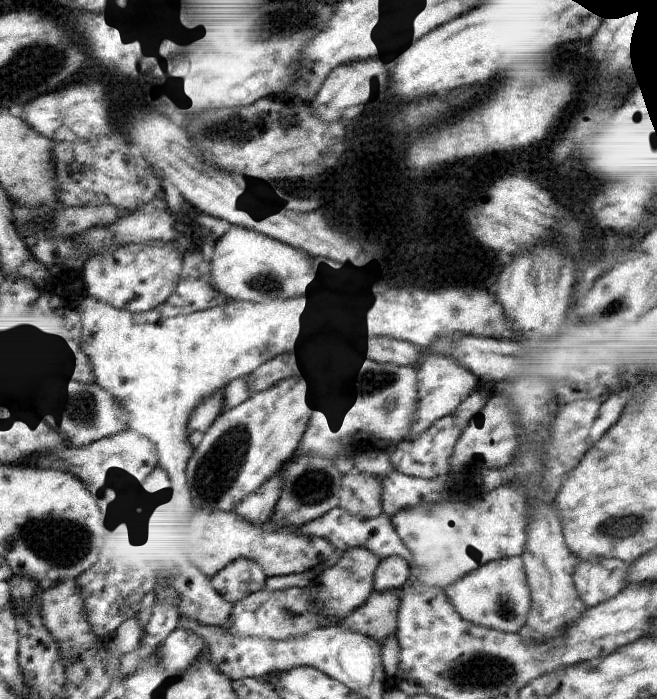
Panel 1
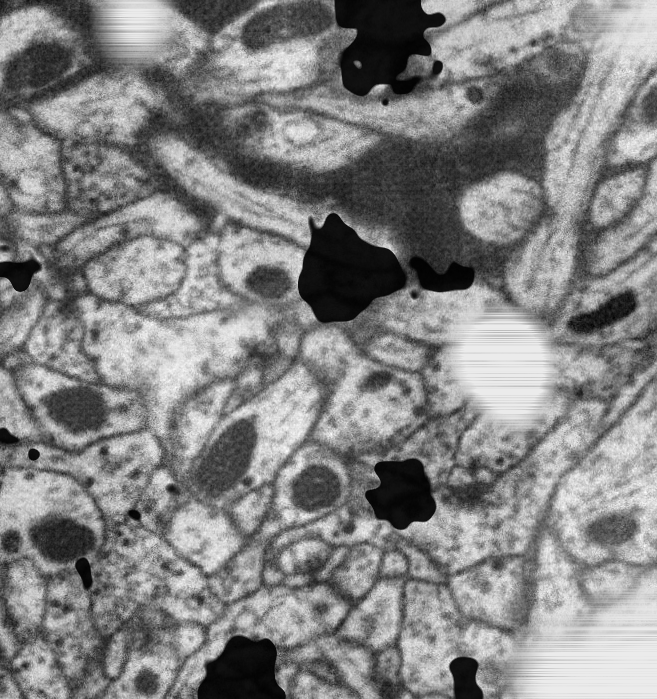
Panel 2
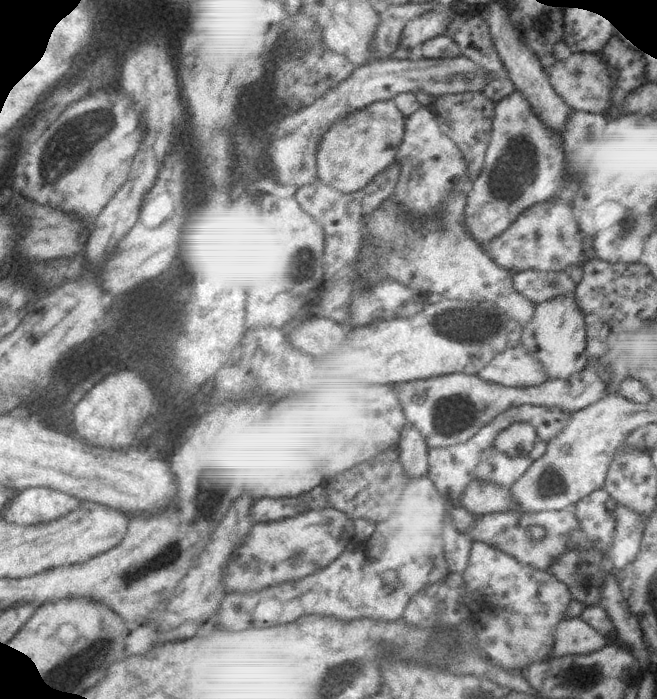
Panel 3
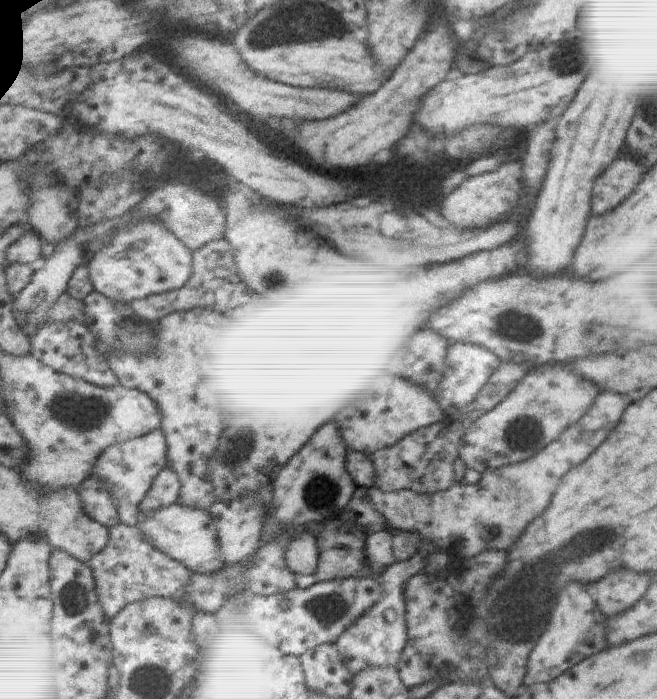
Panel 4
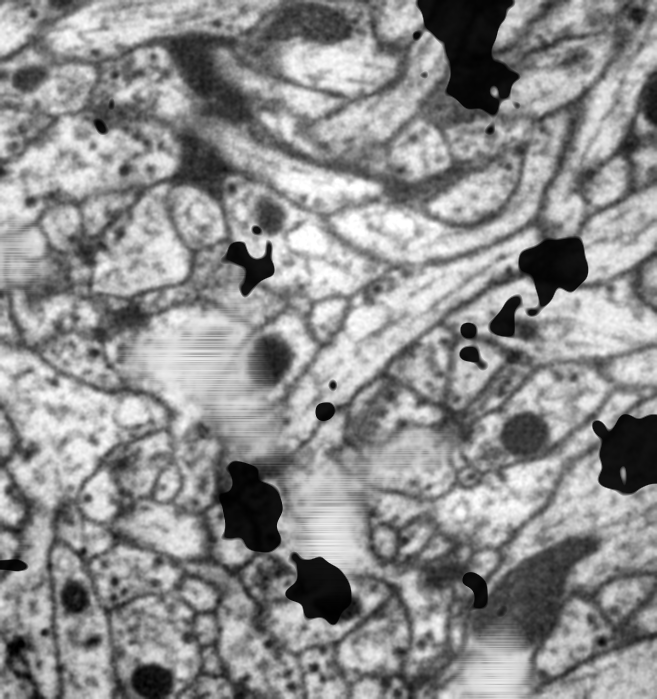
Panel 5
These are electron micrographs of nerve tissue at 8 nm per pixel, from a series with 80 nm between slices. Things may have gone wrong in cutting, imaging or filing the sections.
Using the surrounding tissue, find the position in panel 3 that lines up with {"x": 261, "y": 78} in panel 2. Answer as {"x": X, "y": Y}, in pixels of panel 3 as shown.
{"x": 135, "y": 147}

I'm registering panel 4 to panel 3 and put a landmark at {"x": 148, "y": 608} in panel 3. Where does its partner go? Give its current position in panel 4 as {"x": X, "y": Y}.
{"x": 643, "y": 337}

